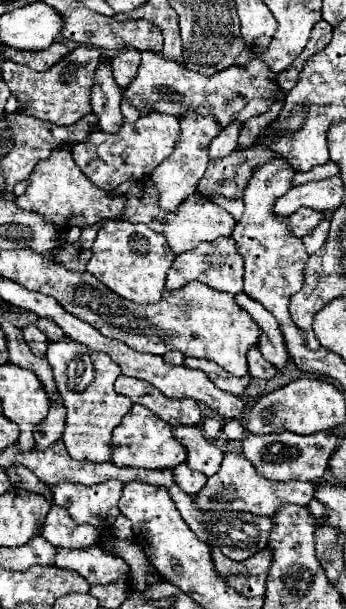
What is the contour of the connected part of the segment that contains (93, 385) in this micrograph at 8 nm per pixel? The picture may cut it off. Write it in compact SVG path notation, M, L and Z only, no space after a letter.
M71 338L51 342L45 358L53 368L57 388L67 408L63 442L69 456L75 460L107 462L111 458L111 432L133 406L127 396L113 390L115 378L121 374L119 364L115 364L105 352L93 352Z

